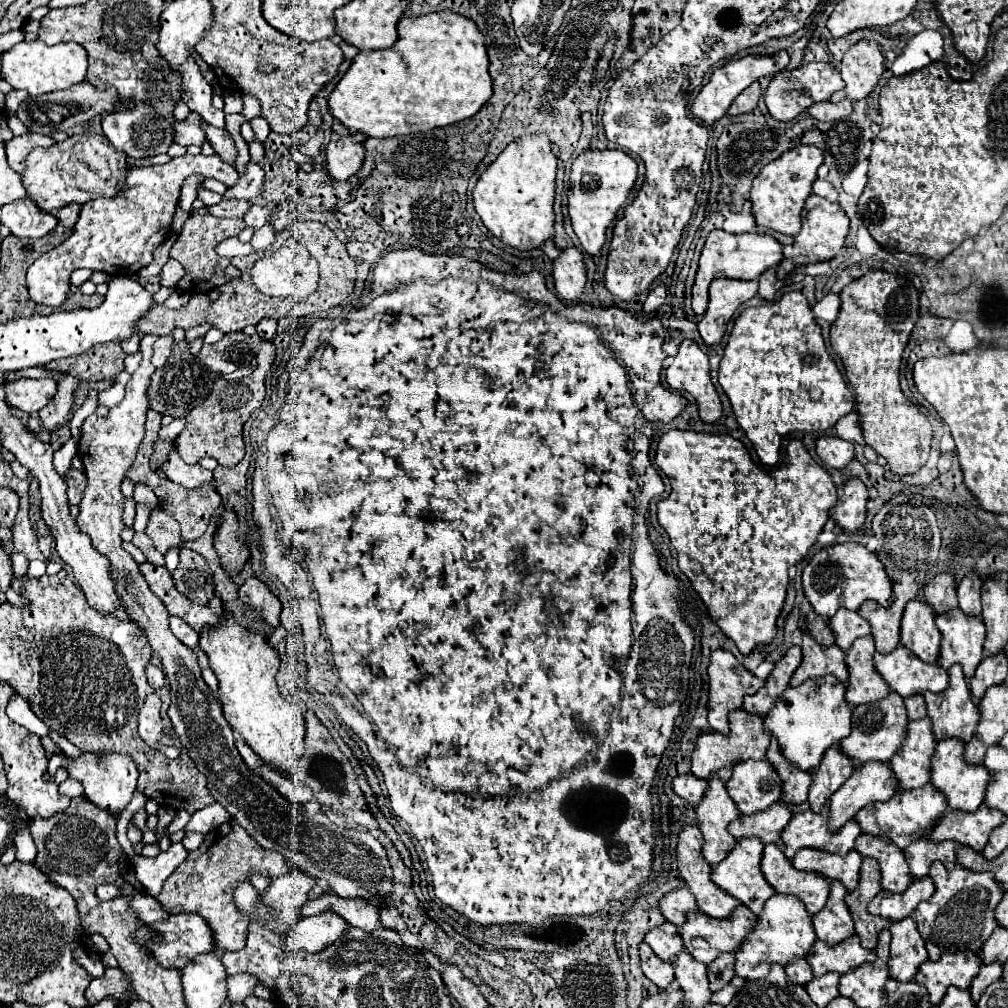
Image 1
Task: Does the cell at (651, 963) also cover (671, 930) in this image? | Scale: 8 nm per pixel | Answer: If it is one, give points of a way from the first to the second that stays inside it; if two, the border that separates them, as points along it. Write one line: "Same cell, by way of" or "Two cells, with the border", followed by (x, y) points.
Two cells, with the border (644, 942), (650, 944), (650, 947), (652, 947), (652, 949), (656, 952), (656, 955), (660, 957), (660, 959), (673, 962)

